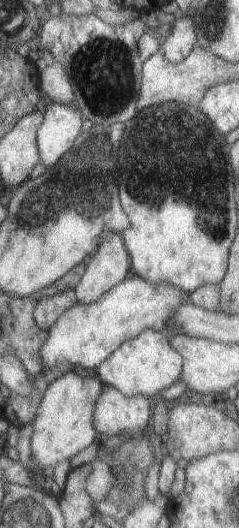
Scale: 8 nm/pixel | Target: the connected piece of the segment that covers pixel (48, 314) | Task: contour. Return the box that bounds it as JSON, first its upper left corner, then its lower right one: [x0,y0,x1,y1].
[35,291,79,331]

